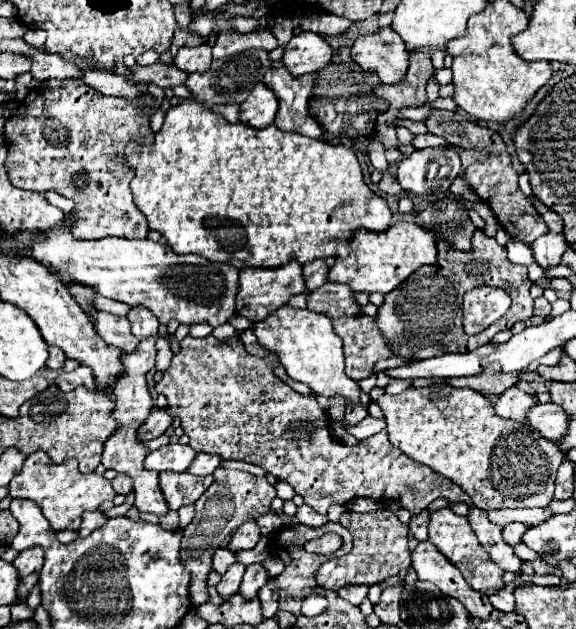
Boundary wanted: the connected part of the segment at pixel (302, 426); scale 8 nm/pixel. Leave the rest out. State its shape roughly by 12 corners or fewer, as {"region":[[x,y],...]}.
{"region":[[187,335],[155,385],[191,447],[263,467],[317,513],[357,497],[411,515],[471,499],[381,431],[357,447],[239,337]]}

